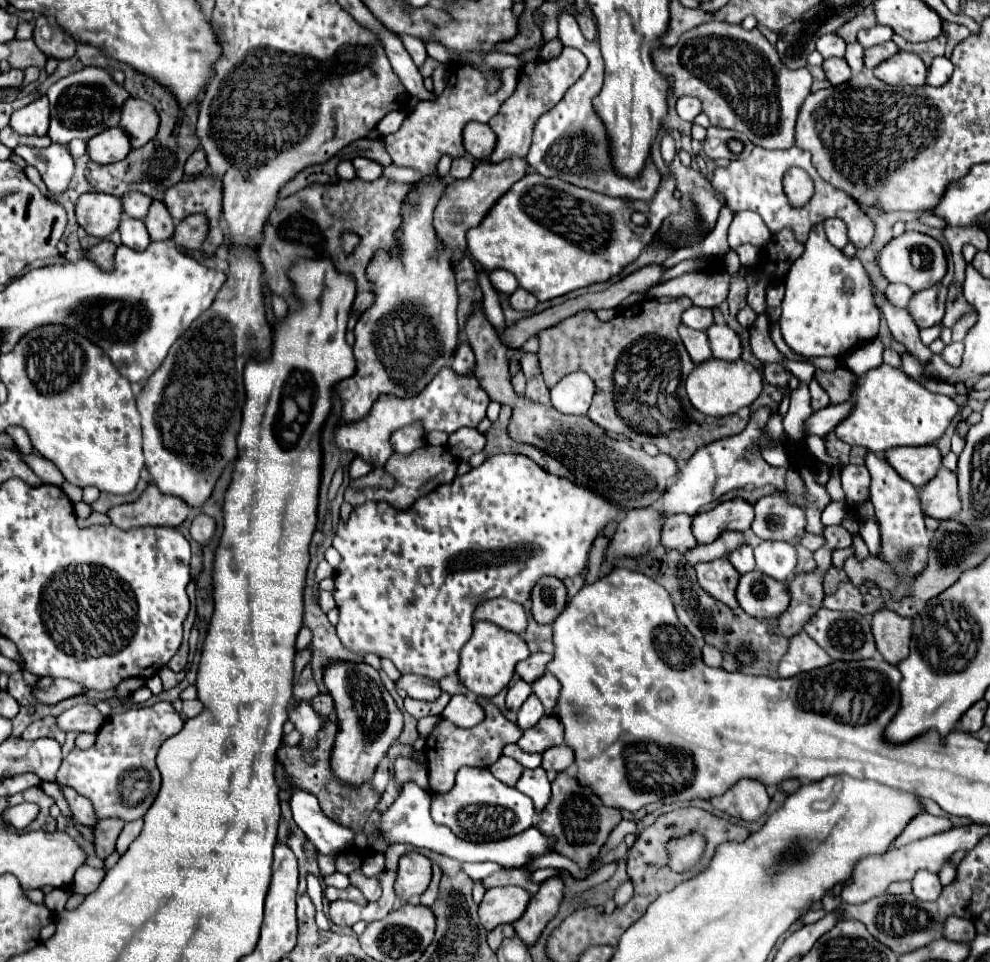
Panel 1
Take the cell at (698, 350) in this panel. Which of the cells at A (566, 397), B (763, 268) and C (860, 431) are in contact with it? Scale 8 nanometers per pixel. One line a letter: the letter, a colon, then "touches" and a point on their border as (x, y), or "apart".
A: apart
B: apart
C: apart

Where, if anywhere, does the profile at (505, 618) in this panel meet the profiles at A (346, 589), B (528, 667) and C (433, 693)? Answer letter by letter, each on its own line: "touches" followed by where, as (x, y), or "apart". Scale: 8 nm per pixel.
A: touches (493, 598)
B: apart
C: apart

